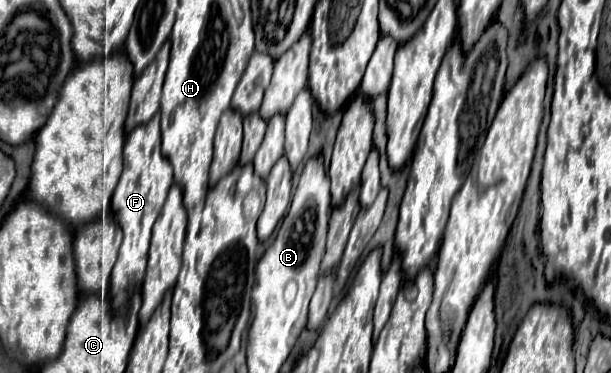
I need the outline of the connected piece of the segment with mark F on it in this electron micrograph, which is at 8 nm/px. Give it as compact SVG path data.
M159 113L151 117L149 123L139 125L127 135L125 149L123 149L123 173L115 187L111 207L117 215L119 227L123 231L123 243L119 249L117 265L111 273L111 307L117 311L121 305L127 303L133 287L143 281L145 267L147 267L147 251L151 239L151 227L165 203L167 191L173 183L173 169L169 161L165 161L161 153L161 131L159 131Z

